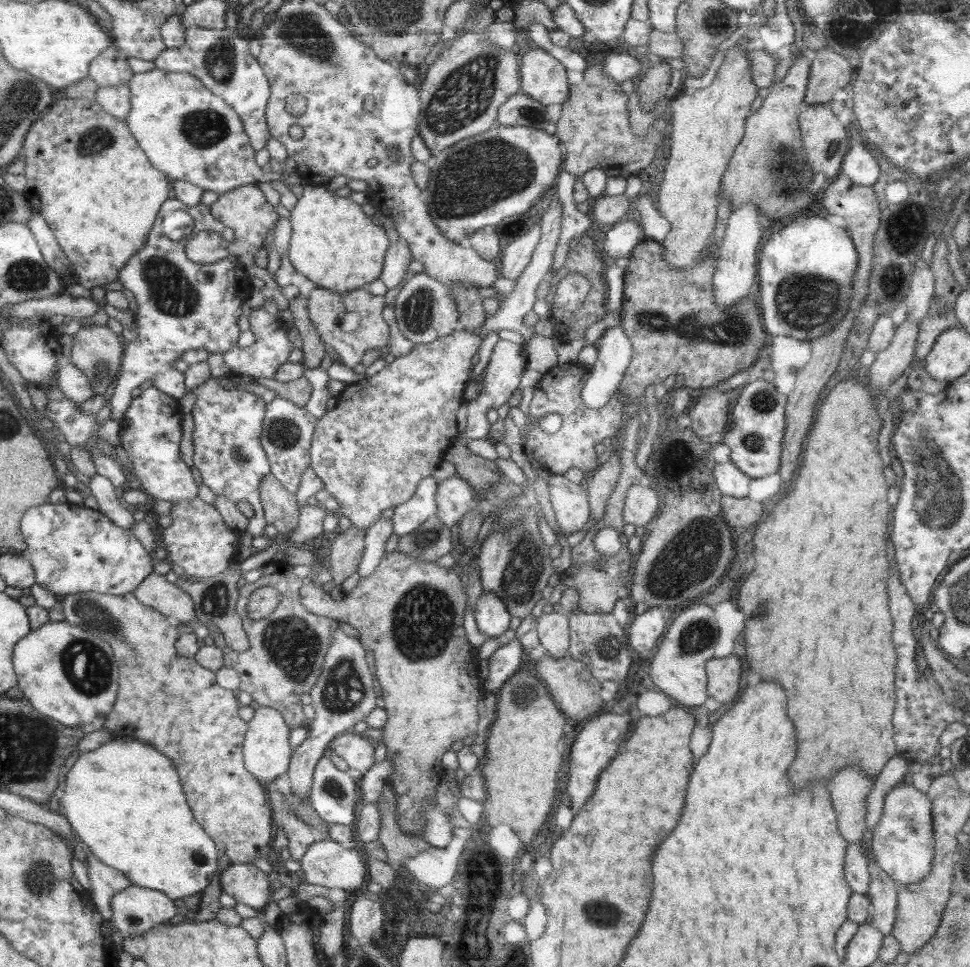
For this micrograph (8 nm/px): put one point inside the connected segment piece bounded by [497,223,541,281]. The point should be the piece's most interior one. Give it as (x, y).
(513, 261)

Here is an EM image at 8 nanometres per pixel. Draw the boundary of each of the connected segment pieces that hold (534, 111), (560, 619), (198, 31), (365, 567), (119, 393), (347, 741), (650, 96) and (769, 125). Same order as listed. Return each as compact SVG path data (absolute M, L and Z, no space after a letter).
M518 92L508 97L508 100L498 109L497 119L500 125L535 126L546 128L545 106L530 98L524 92Z
M560 609L538 617L534 627L537 630L540 644L546 648L547 654L555 659L568 654L569 628L569 617Z
M187 26L187 28L184 28L184 32L185 43L178 48L166 48L160 52L158 58L153 61L156 69L166 72L187 72L198 78L208 90L225 100L236 111L236 114L242 119L245 133L251 141L251 147L255 151L264 149L266 142L271 138L265 117L271 90L267 76L248 49L249 40L240 37L236 30L228 28L212 30L211 28L202 28L201 26Z
M381 517L372 526L368 527L365 535L364 552L357 566L361 577L370 576L378 565L380 559L385 555L386 542L393 533L393 524L390 519Z
M172 197L162 203L144 246L120 270L117 280L124 289L134 294L139 305L139 311L135 314L139 334L135 343L126 343L121 369L110 392L110 417L114 420L121 420L132 403L132 391L144 382L149 382L152 387L179 402L187 390L183 373L172 367L174 360L180 359L186 351L192 349L204 349L209 354L217 352L223 355L227 350L237 347L241 334L239 318L243 302L237 294L242 271L239 258L231 256L218 261L216 282L198 282L202 266L186 257L186 240L168 239L162 230L162 218L174 210L189 212L195 221L195 232L211 230L228 242L235 239L233 230L216 220L208 205L200 203L191 207Z
M344 732L329 745L329 752L342 757L350 770L364 774L375 764L376 744L356 732Z
M660 62L656 68L650 68L641 81L636 81L639 101L644 110L648 111L670 97L671 74L671 67L666 62Z
M804 53L800 57L795 57L793 66L788 70L784 79L770 89L760 109L746 118L745 133L731 156L719 192L721 202L727 200L732 210L742 204L755 204L759 214L766 216L768 220L778 220L790 214L798 214L800 210L812 204L814 196L808 192L808 184L812 182L815 172L809 167L799 127L799 114L805 106L810 66L811 62L804 58Z

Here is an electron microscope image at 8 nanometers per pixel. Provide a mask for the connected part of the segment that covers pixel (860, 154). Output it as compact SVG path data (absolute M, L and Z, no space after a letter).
M853 143L842 161L841 172L854 184L872 187L880 176L880 166L864 145Z

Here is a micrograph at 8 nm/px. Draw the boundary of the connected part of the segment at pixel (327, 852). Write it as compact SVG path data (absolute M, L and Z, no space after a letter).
M326 838L322 841L314 841L299 860L301 872L307 884L316 884L324 888L340 888L344 891L358 894L360 886L366 880L368 869L364 859L364 853L359 849L342 847L334 840Z

